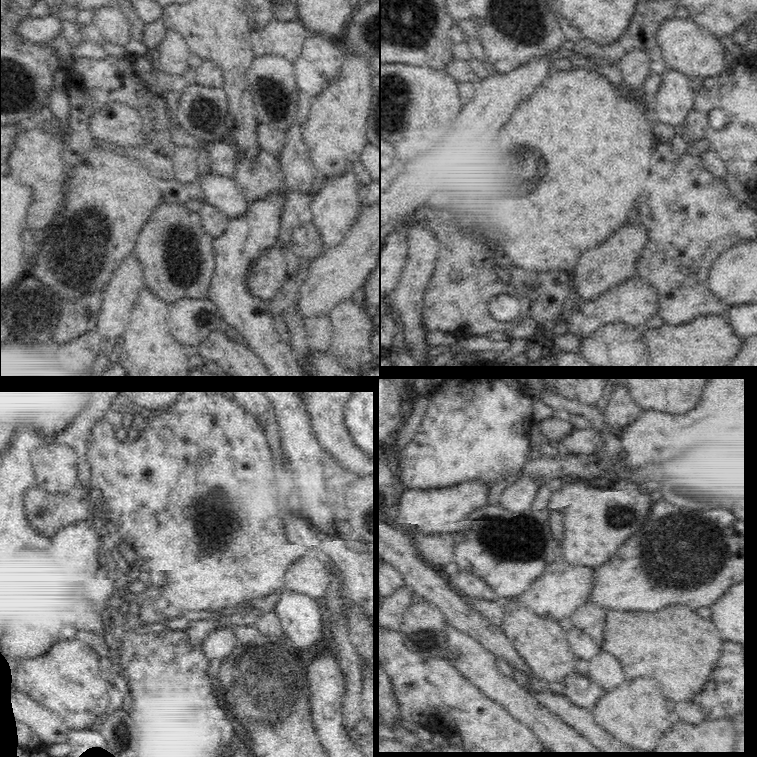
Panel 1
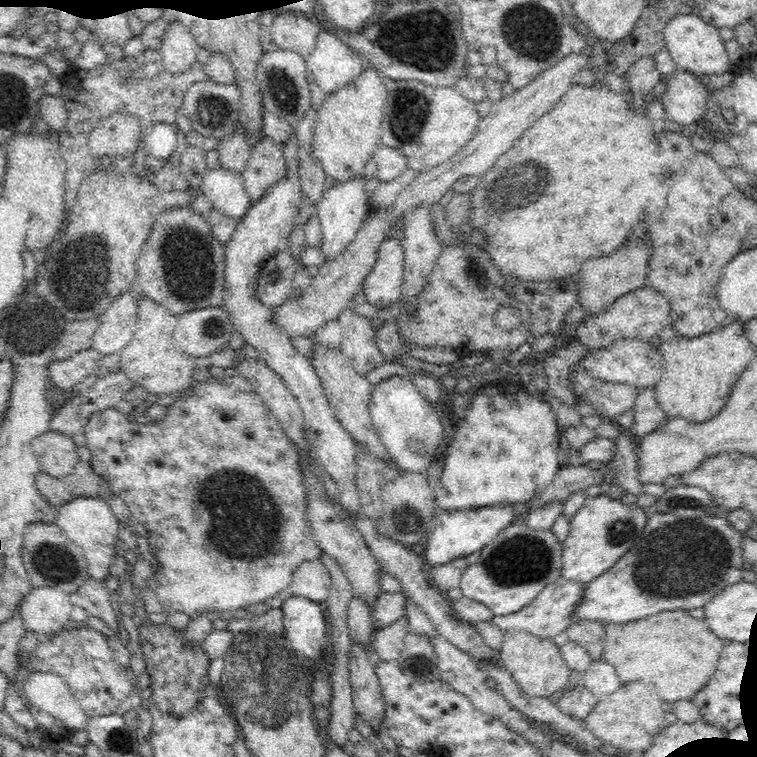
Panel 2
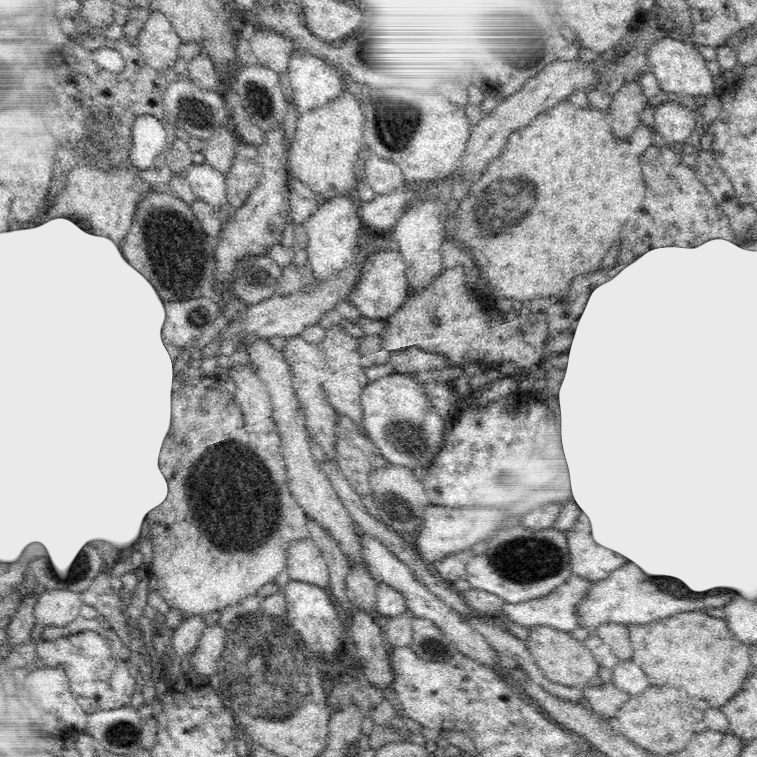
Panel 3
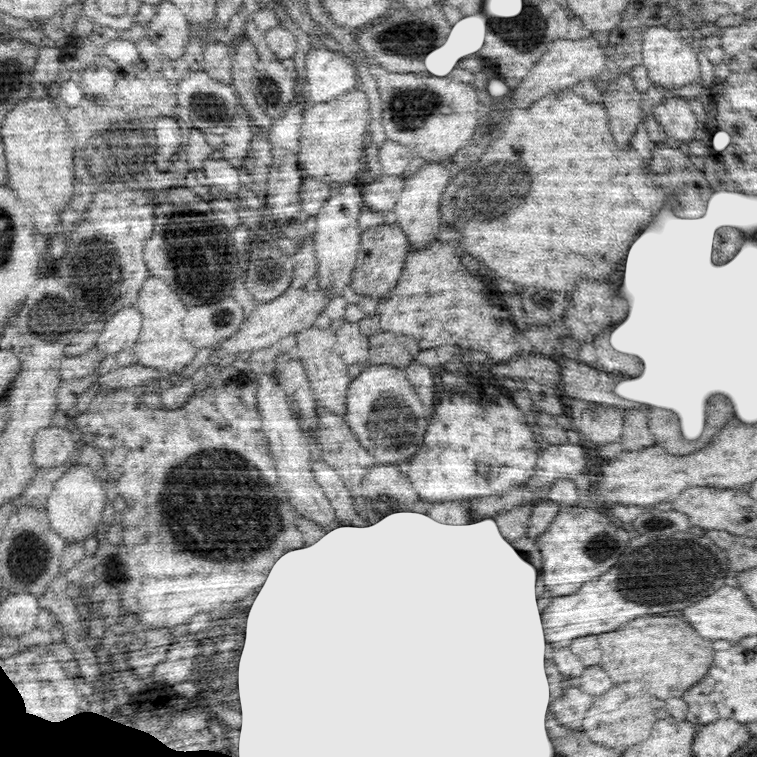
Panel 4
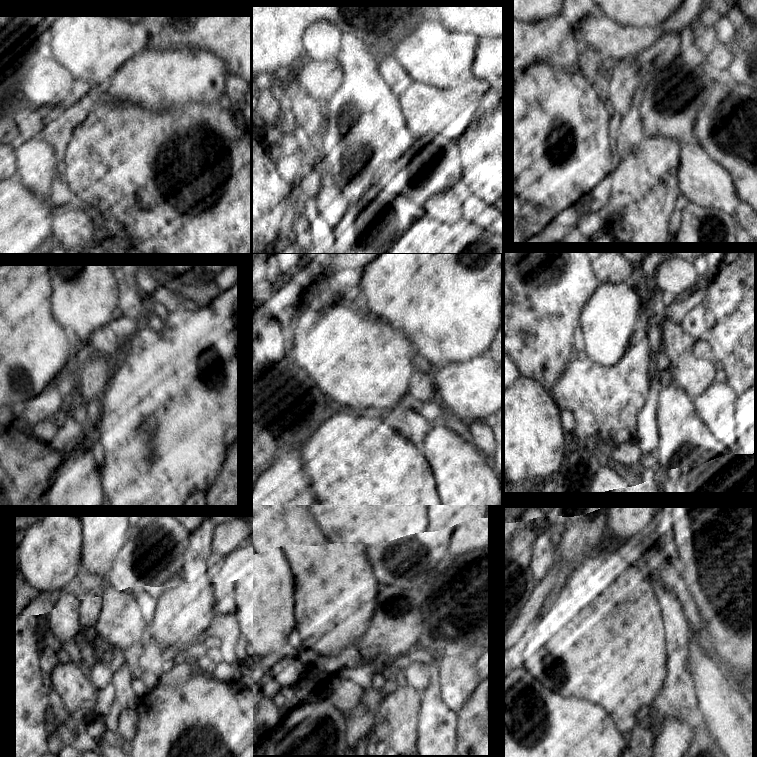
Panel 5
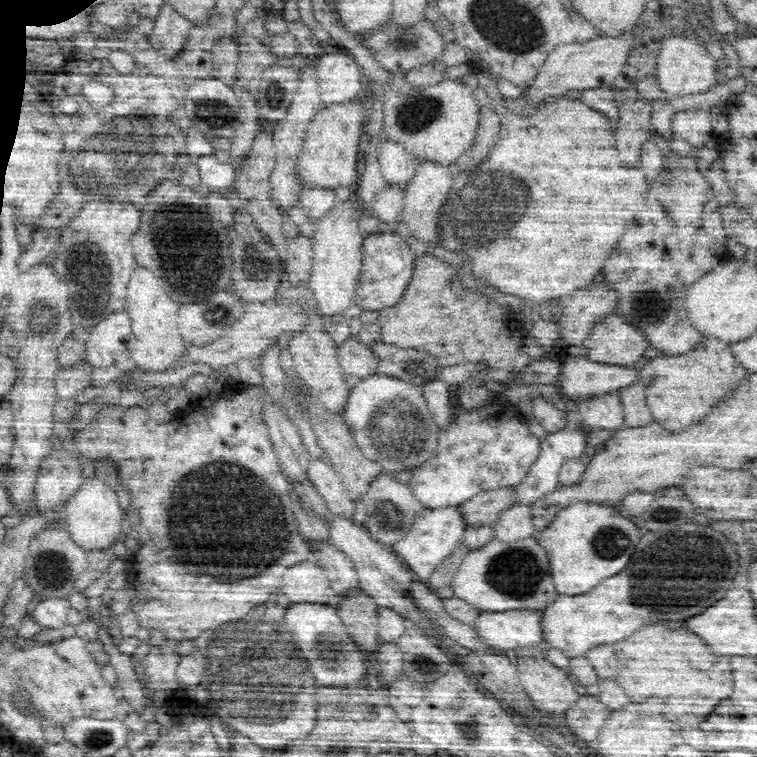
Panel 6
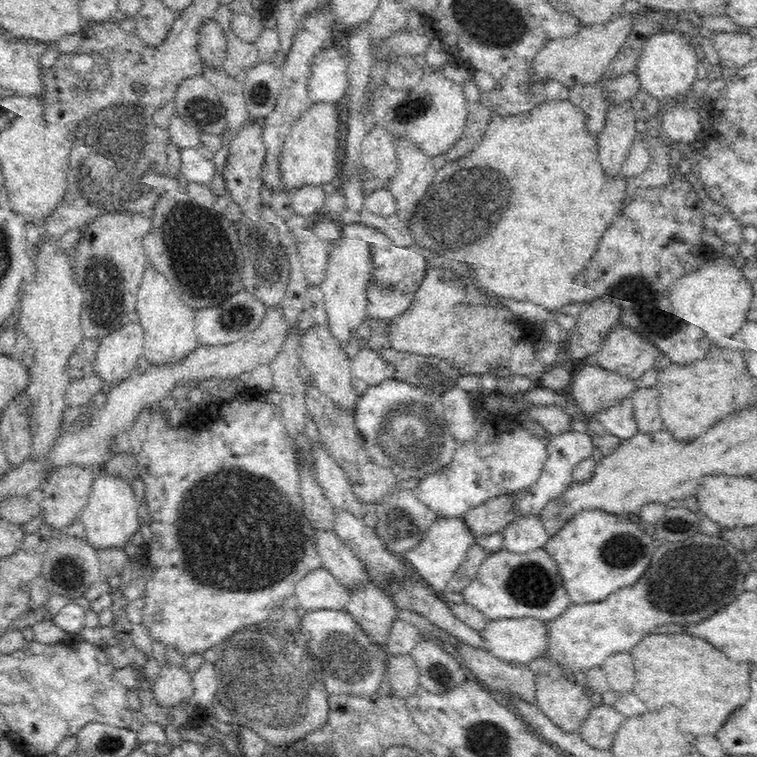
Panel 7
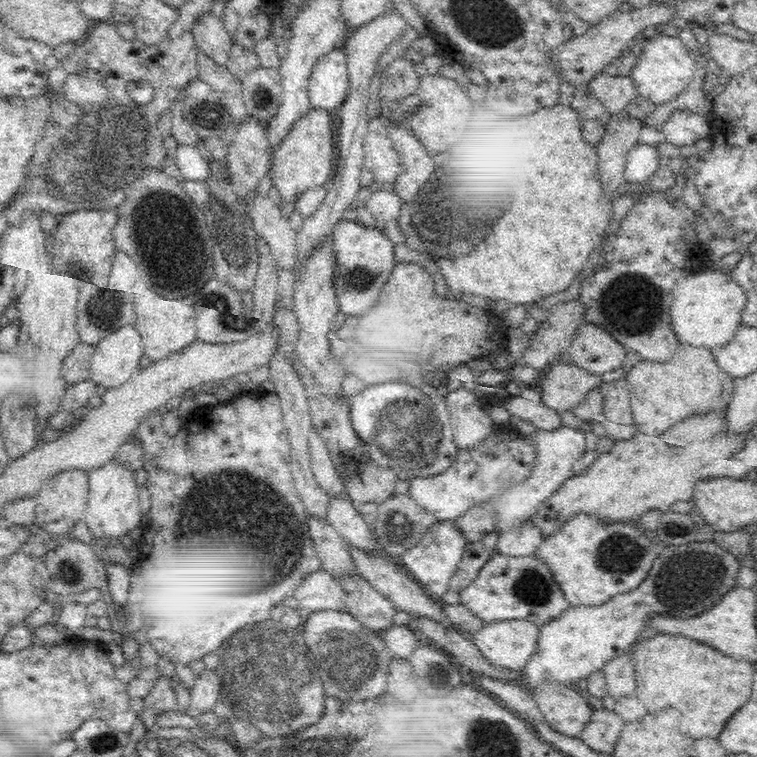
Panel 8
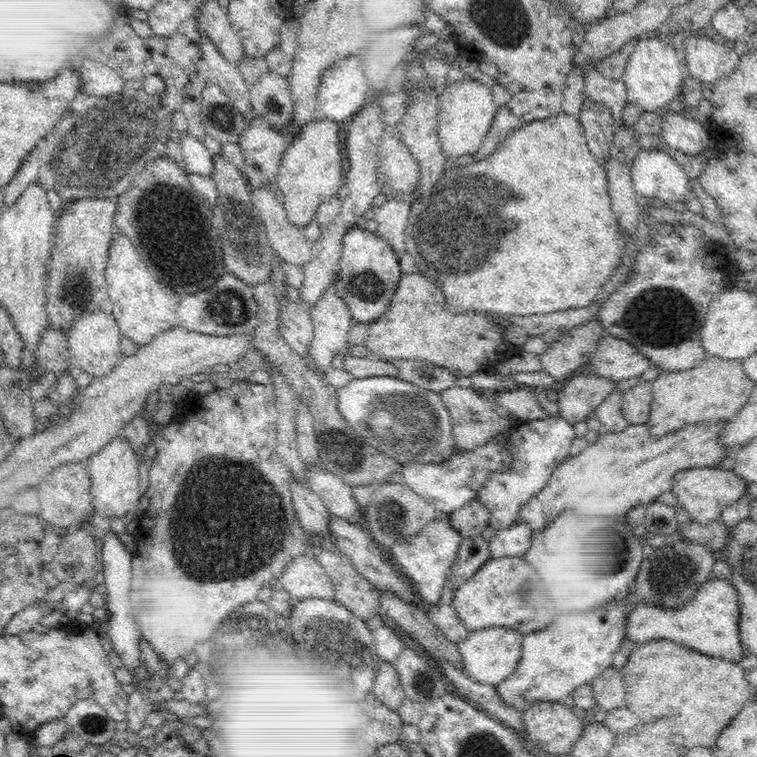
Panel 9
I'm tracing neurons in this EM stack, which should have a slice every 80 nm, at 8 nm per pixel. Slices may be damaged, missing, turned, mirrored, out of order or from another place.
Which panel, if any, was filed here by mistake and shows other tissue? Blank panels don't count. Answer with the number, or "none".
5

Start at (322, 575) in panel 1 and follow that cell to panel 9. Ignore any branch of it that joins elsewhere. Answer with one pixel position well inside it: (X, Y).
(306, 577)

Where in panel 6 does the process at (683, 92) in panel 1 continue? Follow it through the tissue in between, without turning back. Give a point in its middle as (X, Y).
(694, 126)

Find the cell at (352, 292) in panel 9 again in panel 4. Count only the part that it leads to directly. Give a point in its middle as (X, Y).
(383, 251)

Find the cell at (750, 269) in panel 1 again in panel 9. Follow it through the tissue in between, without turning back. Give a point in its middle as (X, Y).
(737, 329)

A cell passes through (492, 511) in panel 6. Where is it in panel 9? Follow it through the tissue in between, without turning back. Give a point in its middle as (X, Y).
(471, 521)

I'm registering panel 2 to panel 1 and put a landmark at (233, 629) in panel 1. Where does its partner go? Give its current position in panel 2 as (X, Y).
(237, 623)

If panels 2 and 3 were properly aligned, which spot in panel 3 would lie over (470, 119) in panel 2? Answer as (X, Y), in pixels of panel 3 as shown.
(458, 126)

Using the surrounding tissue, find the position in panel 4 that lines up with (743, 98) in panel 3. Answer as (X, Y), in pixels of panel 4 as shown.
(736, 88)

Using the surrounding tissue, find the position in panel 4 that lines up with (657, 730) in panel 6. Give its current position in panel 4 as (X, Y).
(641, 710)

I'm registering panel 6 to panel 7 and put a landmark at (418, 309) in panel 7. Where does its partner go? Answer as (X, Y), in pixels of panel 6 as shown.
(404, 304)

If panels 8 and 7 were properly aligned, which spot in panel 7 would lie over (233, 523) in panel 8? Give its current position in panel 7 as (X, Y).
(233, 525)

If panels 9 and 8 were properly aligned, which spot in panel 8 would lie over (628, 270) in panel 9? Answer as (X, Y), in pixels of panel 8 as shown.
(600, 256)

